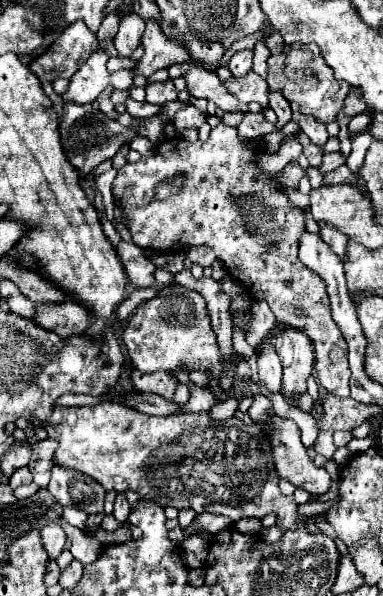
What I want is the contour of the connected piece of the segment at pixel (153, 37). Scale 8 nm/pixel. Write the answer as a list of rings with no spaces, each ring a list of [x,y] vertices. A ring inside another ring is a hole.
[[[149,19],[146,22],[145,31],[142,37],[142,46],[145,49],[145,55],[137,61],[137,65],[131,69],[133,77],[137,75],[143,75],[143,77],[149,77],[151,73],[159,71],[159,69],[165,69],[173,63],[185,63],[189,61],[189,53],[185,47],[181,47],[179,43],[175,41],[169,41],[157,21]]]

